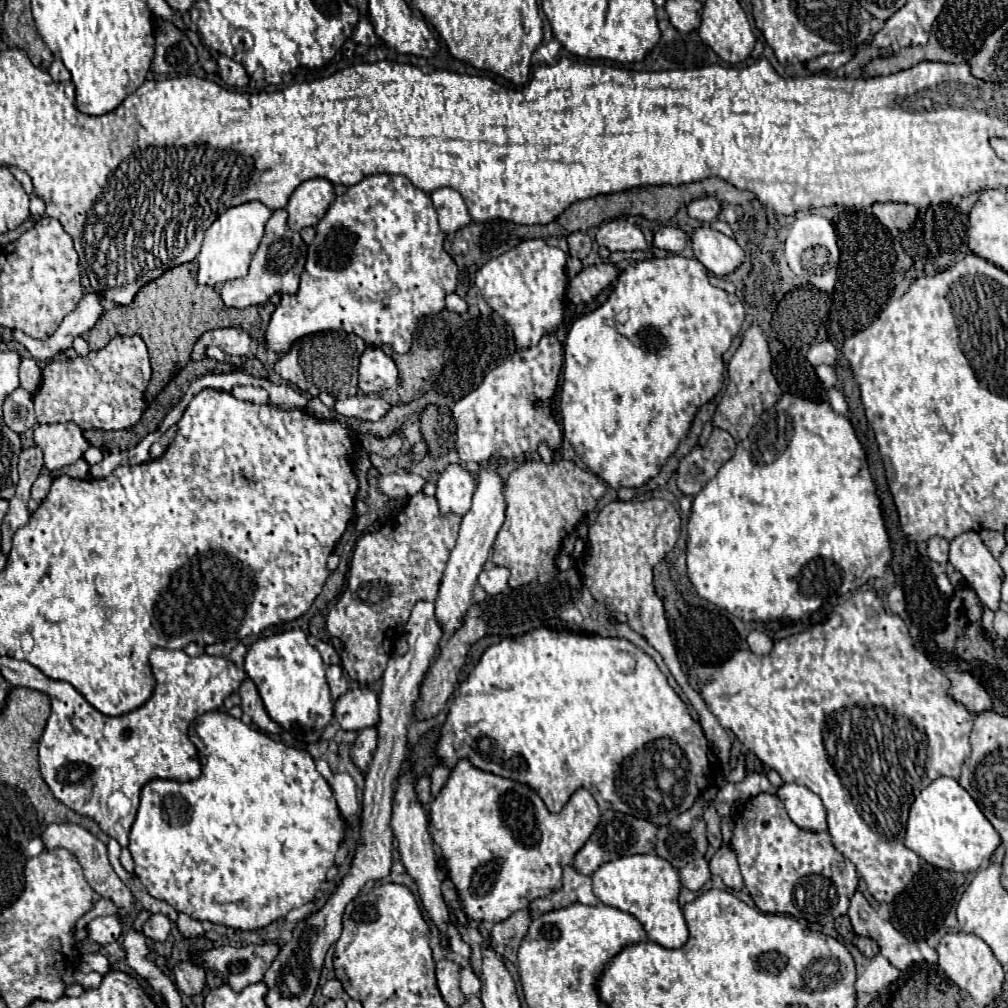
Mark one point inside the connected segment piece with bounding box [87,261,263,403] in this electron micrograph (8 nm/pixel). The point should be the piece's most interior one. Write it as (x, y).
(170, 314)

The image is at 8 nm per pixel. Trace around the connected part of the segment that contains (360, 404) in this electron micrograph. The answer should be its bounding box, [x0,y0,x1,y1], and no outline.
[335,393,389,421]

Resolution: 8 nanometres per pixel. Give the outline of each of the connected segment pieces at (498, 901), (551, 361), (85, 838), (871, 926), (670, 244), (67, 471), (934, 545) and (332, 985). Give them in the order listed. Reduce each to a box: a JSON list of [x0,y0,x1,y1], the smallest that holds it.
[[429,759,599,923],[455,337,563,461],[43,823,133,915],[847,891,937,971],[653,227,685,253],[49,459,89,479],[927,537,949,563],[323,979,345,999]]

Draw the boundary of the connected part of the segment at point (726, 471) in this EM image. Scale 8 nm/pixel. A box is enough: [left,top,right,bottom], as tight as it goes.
[687,393,893,623]

